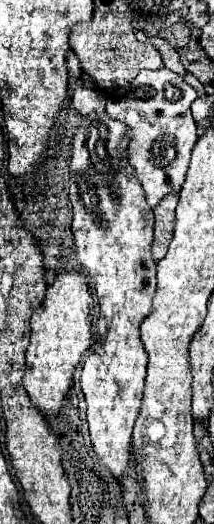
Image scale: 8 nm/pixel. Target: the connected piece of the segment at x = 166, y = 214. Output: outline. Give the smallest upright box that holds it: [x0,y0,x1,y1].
[152,194,178,260]

